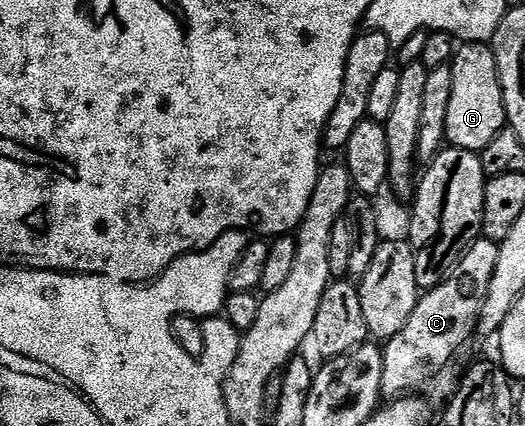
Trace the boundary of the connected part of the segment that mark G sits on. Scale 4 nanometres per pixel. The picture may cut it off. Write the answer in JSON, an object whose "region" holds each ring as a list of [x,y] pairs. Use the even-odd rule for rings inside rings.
{"region":[[[465,42],[454,51],[451,61],[451,90],[445,101],[445,140],[454,148],[480,154],[507,126],[505,99],[497,73],[497,59],[492,47],[485,42]]]}

